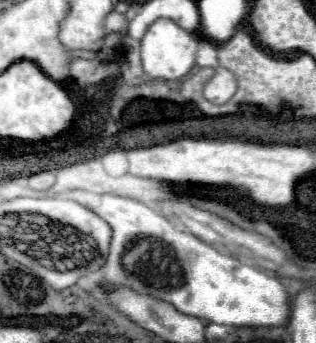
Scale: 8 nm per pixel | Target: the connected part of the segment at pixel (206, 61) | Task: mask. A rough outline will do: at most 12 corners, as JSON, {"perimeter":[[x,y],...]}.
{"perimeter":[[200,41],[198,59],[200,67],[218,67],[216,43]]}

